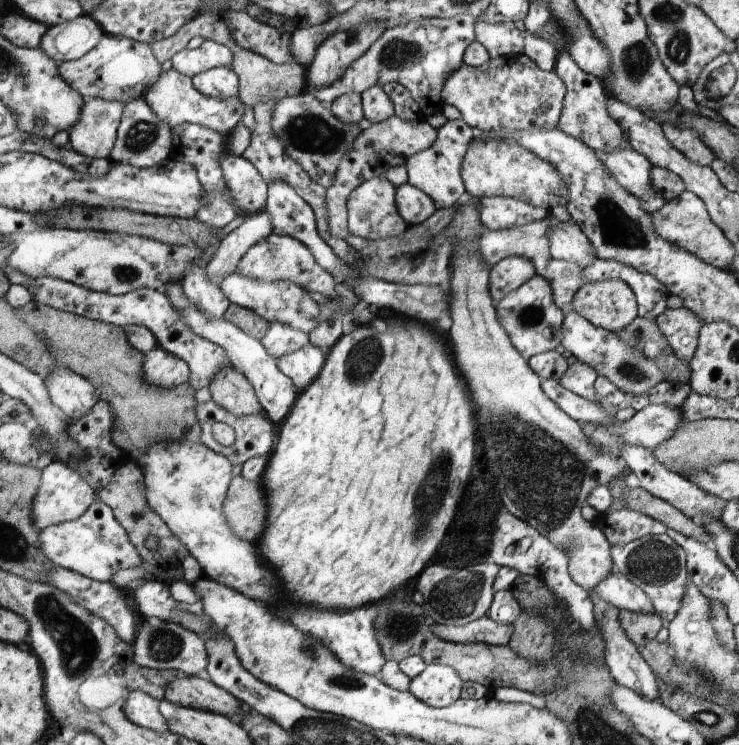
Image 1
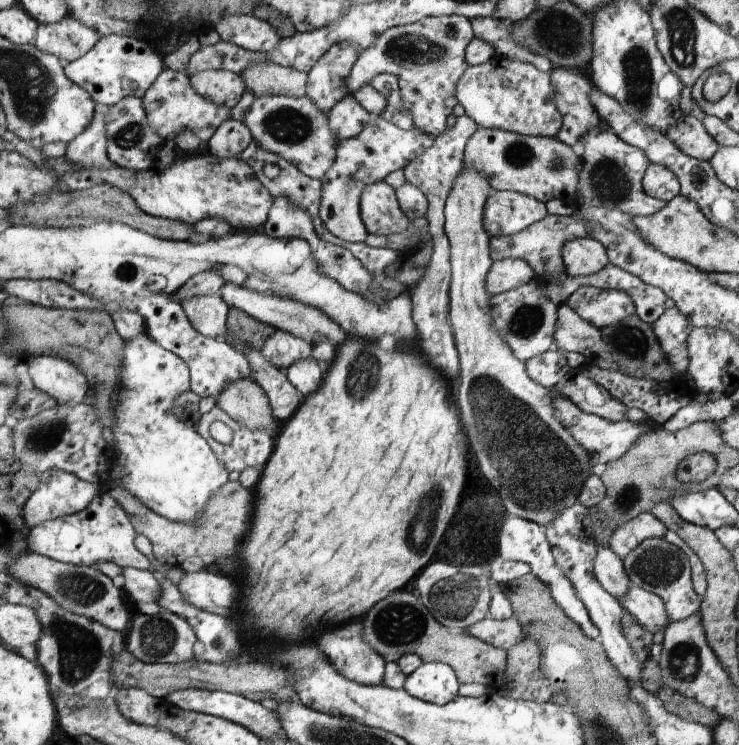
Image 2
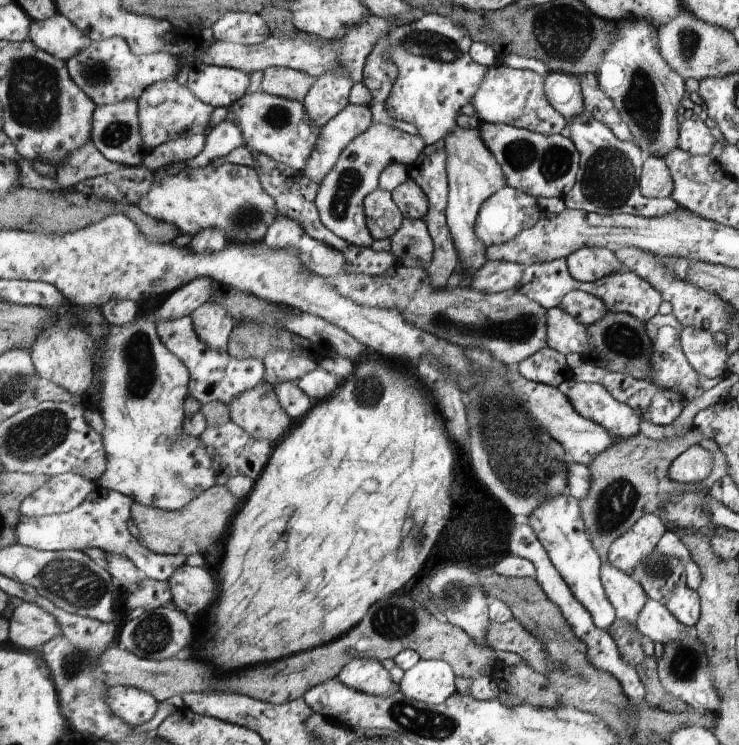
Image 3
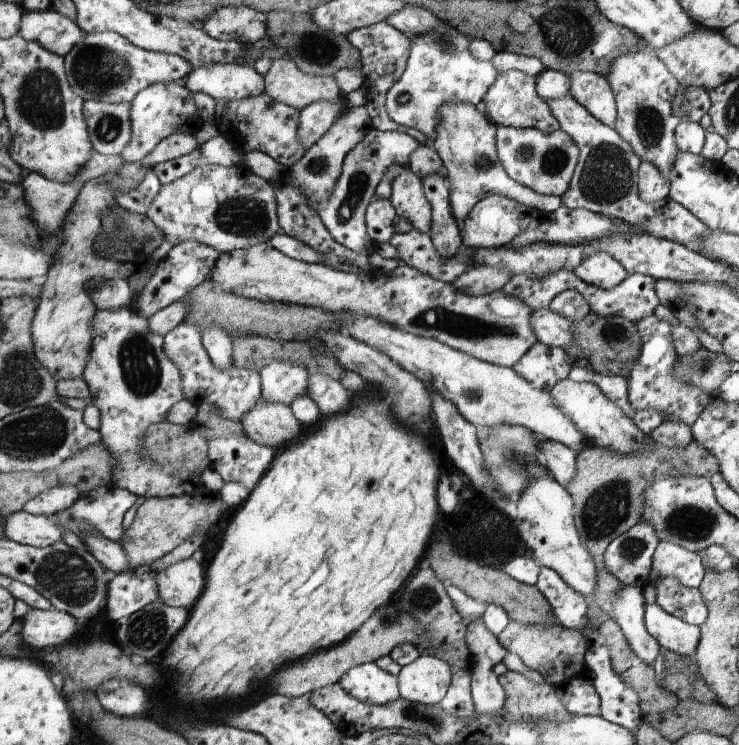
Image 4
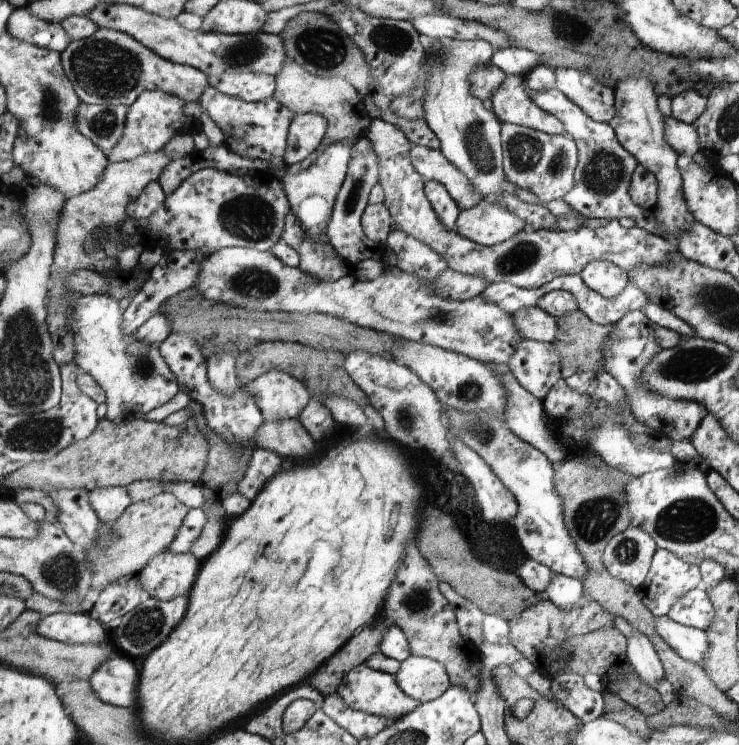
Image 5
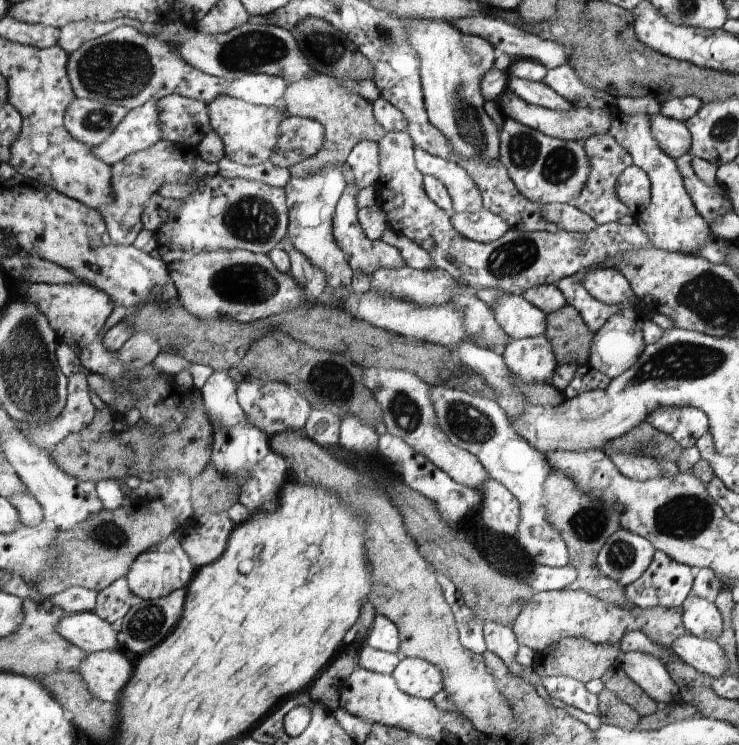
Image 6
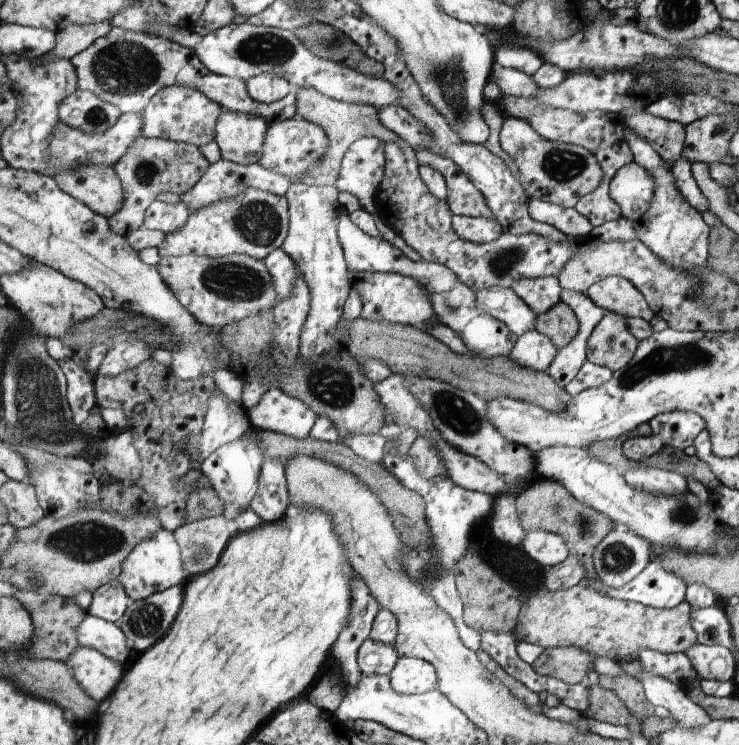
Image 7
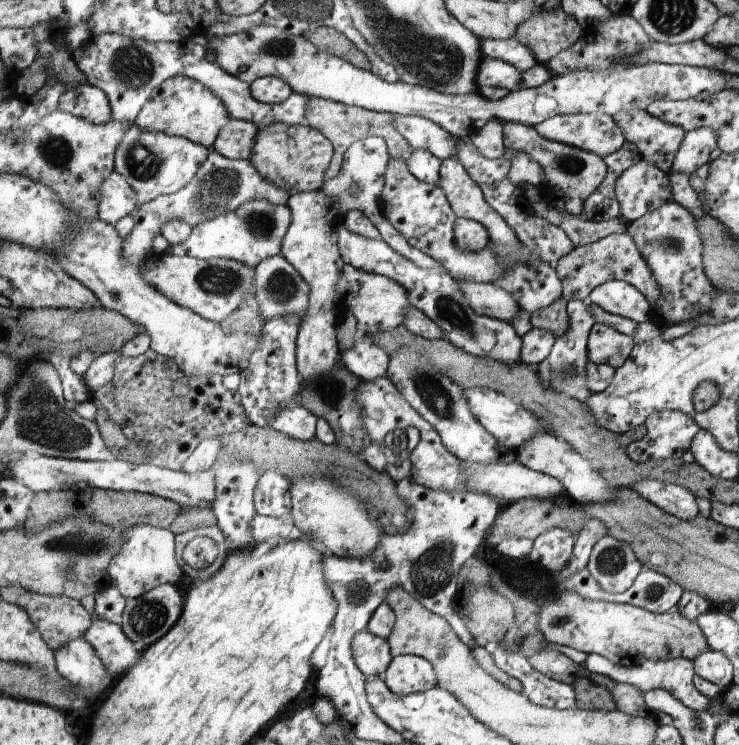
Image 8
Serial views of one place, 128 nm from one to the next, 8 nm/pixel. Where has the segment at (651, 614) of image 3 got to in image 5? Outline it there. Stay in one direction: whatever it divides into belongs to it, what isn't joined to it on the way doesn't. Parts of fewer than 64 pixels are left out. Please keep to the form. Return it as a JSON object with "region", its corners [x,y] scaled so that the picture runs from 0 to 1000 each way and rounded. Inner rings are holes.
{"region":[[[905,827],[888,830],[888,842],[892,854],[926,885],[946,894],[953,890],[959,872],[955,847],[923,839]]]}

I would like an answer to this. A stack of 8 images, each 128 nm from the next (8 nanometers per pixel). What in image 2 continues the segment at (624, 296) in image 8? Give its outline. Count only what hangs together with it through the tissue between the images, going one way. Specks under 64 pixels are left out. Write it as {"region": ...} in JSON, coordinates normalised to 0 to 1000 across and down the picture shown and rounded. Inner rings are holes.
{"region":[[[802,319],[769,325],[760,340],[766,365],[774,372],[804,369],[829,356],[821,332]]]}

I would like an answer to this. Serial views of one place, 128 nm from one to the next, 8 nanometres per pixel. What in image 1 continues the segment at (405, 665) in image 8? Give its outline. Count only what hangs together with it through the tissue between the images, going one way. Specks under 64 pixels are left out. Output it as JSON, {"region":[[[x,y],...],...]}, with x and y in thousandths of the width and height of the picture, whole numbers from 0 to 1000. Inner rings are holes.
{"region":[[[586,890],[558,910],[555,928],[587,949],[606,949],[625,936],[629,917],[612,894]]]}

